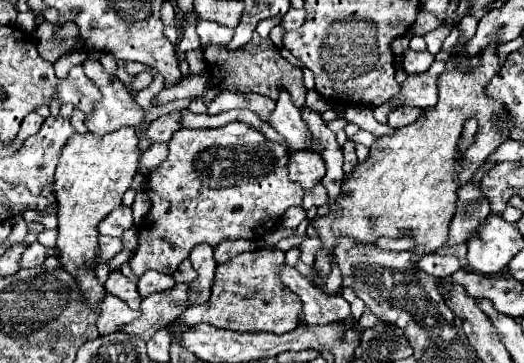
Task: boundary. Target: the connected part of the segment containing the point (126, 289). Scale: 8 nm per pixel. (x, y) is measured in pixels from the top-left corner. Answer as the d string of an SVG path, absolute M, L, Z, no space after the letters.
M112 271L104 287L106 287L106 293L120 297L130 309L140 309L142 297L138 295L136 285L128 277L124 277L120 271Z

